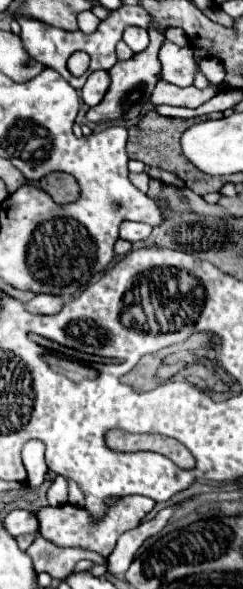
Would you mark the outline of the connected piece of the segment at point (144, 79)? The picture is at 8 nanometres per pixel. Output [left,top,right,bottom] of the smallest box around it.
[87,30,165,122]

